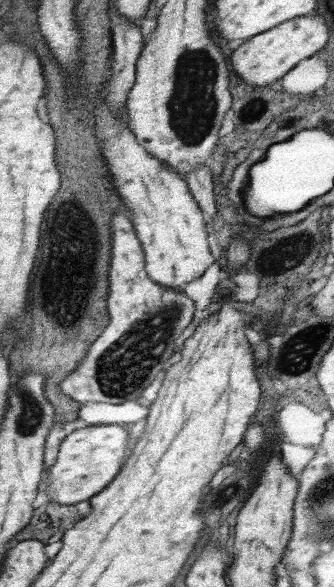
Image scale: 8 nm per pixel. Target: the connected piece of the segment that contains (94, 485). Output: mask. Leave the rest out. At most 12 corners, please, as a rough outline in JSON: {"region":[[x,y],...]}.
{"region":[[124,425],[81,426],[47,470],[51,501],[93,499],[124,468]]}

